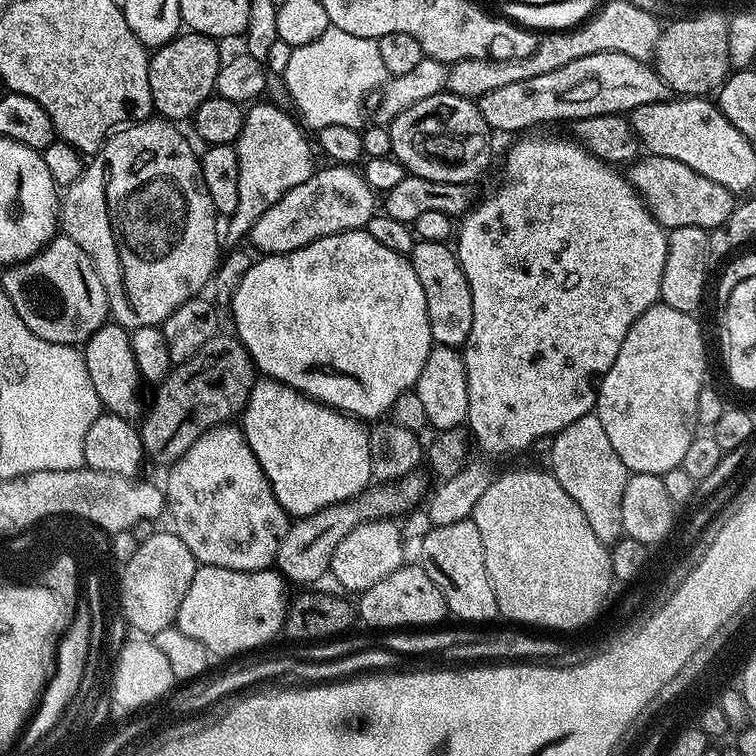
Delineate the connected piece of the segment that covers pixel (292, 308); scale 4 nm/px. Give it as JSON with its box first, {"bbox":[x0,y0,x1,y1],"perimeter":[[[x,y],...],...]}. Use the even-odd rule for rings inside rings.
{"bbox":[230,230,434,422],"perimeter":[[[367,230],[335,232],[333,236],[323,236],[293,252],[283,252],[277,256],[261,255],[252,263],[250,270],[246,270],[246,278],[238,282],[238,290],[234,290],[230,311],[232,311],[232,324],[236,327],[234,335],[244,344],[257,373],[263,374],[267,379],[282,382],[303,396],[317,400],[319,404],[326,404],[329,408],[335,408],[338,412],[364,422],[376,422],[387,417],[396,399],[402,393],[415,389],[422,374],[422,366],[426,366],[426,358],[434,347],[430,318],[426,310],[426,294],[422,294],[422,286],[418,283],[418,274],[414,274],[411,259],[382,246],[374,238],[370,238]]]}

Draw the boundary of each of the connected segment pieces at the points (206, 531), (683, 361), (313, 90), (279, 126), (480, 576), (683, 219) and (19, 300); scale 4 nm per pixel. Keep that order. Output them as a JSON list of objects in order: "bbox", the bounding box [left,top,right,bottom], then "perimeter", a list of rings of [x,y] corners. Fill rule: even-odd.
[{"bbox":[163,422,290,572],"perimeter":[[[229,422],[212,428],[167,472],[168,484],[163,485],[166,512],[169,517],[172,515],[171,527],[186,542],[197,565],[239,572],[263,572],[275,565],[278,546],[282,546],[282,538],[288,533],[290,517],[282,510],[278,498],[274,498],[262,466],[258,466],[258,458],[254,458],[254,450],[246,442],[243,427]]]},{"bbox":[594,302,706,476],"perimeter":[[[662,302],[653,304],[632,323],[622,342],[622,350],[618,350],[618,358],[614,358],[614,366],[610,366],[610,370],[598,381],[594,415],[602,422],[602,430],[606,430],[606,438],[610,438],[610,446],[614,446],[618,458],[622,458],[622,462],[628,467],[629,473],[645,472],[646,474],[663,476],[665,472],[681,467],[686,450],[690,447],[694,437],[692,427],[697,427],[698,424],[696,419],[698,394],[706,384],[706,380],[704,380],[704,336],[700,333],[700,324],[695,320],[696,318],[691,312],[674,310]]]},{"bbox":[282,26,389,130],"perimeter":[[[331,26],[322,38],[293,48],[290,62],[282,73],[287,99],[297,108],[299,119],[312,130],[322,126],[360,128],[365,123],[364,99],[371,92],[379,93],[389,79],[375,40],[358,38]]]},{"bbox":[226,103,314,240],"perimeter":[[[253,103],[245,111],[242,130],[234,145],[238,154],[238,210],[234,210],[234,214],[226,220],[228,236],[232,240],[240,240],[243,236],[245,239],[251,233],[254,222],[258,222],[258,218],[266,214],[266,210],[270,210],[282,194],[294,190],[294,186],[302,186],[302,182],[306,182],[314,171],[314,148],[309,137],[308,140],[304,137],[305,129],[298,123],[297,117],[287,116],[279,103],[262,103]]]},{"bbox":[419,519,497,626],"perimeter":[[[472,519],[450,522],[450,526],[432,526],[427,529],[420,544],[419,567],[438,586],[444,599],[444,607],[460,620],[469,620],[469,625],[480,626],[487,620],[497,619],[494,586],[486,574],[486,558],[482,550],[482,534]]]},{"bbox":[627,155,734,230],"perimeter":[[[645,155],[631,165],[627,178],[644,200],[644,207],[649,214],[665,230],[678,226],[698,226],[711,230],[724,225],[734,207],[734,201],[732,201],[734,198],[731,193],[722,186],[718,186],[716,182],[710,182],[710,178],[690,170],[690,166],[682,166],[682,162],[674,158]]]},{"bbox":[2,234,109,345],"perimeter":[[[57,234],[41,252],[29,260],[3,269],[2,286],[18,310],[18,318],[46,342],[55,344],[83,345],[109,319],[108,295],[98,278],[94,262],[68,236]]]}]

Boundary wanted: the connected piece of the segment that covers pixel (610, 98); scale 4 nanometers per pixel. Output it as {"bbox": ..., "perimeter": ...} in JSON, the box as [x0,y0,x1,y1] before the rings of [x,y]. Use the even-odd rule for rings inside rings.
{"bbox":[478,52,673,134],"perimeter":[[[603,52],[586,54],[586,58],[577,58],[559,70],[550,70],[550,74],[538,74],[538,78],[490,90],[490,94],[480,96],[478,103],[482,118],[493,133],[524,134],[535,129],[532,128],[535,124],[552,124],[555,120],[575,122],[602,114],[631,114],[638,106],[670,100],[673,96],[668,83],[649,63],[630,58],[630,54]]]}

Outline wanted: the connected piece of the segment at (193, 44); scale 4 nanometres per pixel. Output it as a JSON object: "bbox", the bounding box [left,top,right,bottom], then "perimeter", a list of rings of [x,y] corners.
{"bbox":[149,30,222,122],"perimeter":[[[188,30],[176,35],[149,55],[152,106],[163,119],[173,122],[187,121],[196,113],[198,106],[202,106],[202,102],[214,95],[222,63],[219,47],[221,45],[213,37]]]}

